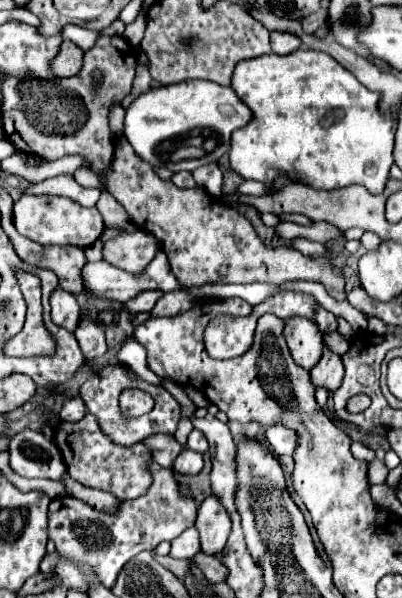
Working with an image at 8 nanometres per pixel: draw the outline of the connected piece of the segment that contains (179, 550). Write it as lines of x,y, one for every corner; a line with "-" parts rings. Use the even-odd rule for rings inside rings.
189,528
181,536
171,540
171,556
173,558
189,560
189,558
193,558
199,552
201,552
201,546
199,546
199,532
197,532
197,528

